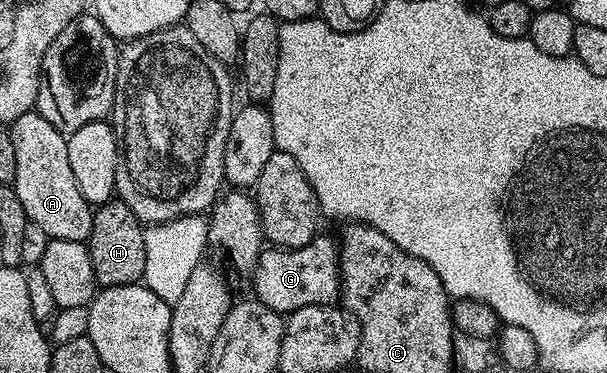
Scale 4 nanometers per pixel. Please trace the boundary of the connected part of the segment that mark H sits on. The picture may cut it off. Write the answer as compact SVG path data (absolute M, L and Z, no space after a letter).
M113 197L93 210L92 228L86 242L96 281L101 288L139 283L143 280L146 269L144 227L123 199Z

